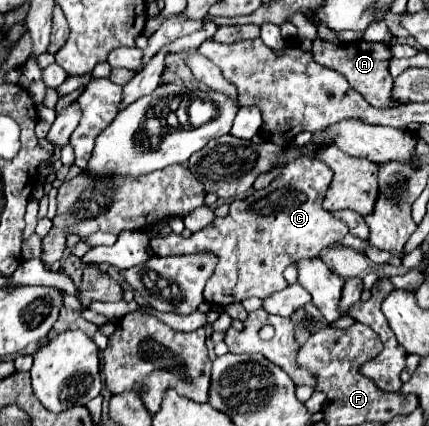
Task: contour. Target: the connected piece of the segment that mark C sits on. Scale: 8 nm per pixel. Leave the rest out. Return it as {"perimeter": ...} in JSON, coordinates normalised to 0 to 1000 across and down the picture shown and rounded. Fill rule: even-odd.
{"perimeter":[[[720,369],[688,373],[683,383],[664,387],[660,406],[627,430],[627,439],[590,448],[585,458],[566,467],[548,467],[534,481],[534,505],[529,509],[501,509],[492,528],[478,538],[450,547],[445,556],[427,556],[413,547],[394,547],[385,556],[357,556],[352,561],[352,585],[366,599],[385,594],[441,594],[450,589],[445,580],[483,580],[510,603],[510,617],[501,627],[497,650],[478,669],[478,707],[487,716],[538,716],[538,711],[562,711],[580,697],[604,697],[618,702],[641,683],[655,683],[669,674],[669,660],[660,655],[660,631],[702,608],[702,603],[739,603],[758,580],[795,566],[809,552],[809,528],[800,519],[772,514],[772,505],[748,486],[753,453],[772,430],[772,397],[762,397],[758,383]]]}

